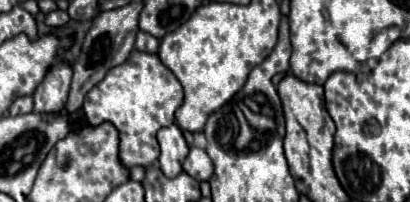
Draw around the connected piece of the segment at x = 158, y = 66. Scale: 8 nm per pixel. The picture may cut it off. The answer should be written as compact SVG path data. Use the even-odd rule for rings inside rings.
M132 50L130 58L110 68L102 82L98 82L84 98L84 116L96 126L100 122L112 122L120 132L120 158L122 162L132 166L150 166L158 160L158 142L156 132L164 126L174 124L174 112L184 102L184 90L178 78L160 62L156 54L146 54L140 50Z

